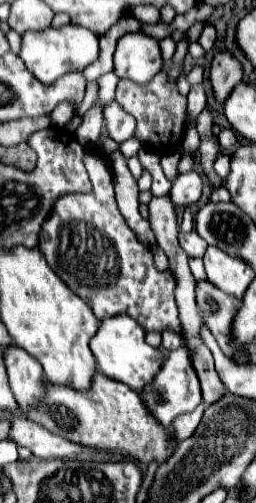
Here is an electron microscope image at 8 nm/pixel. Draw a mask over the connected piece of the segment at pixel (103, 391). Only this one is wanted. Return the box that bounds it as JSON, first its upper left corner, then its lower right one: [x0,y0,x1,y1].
[22,372,176,464]

